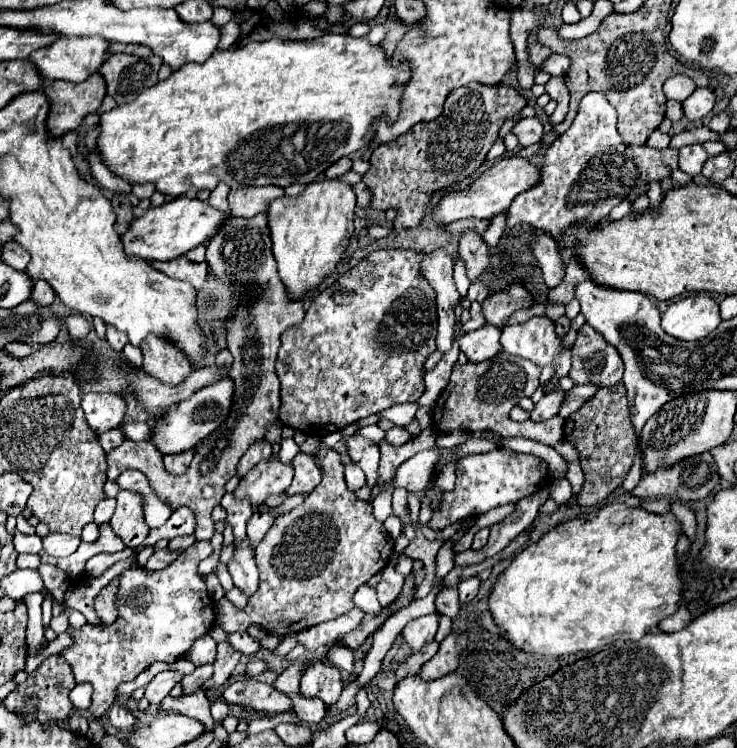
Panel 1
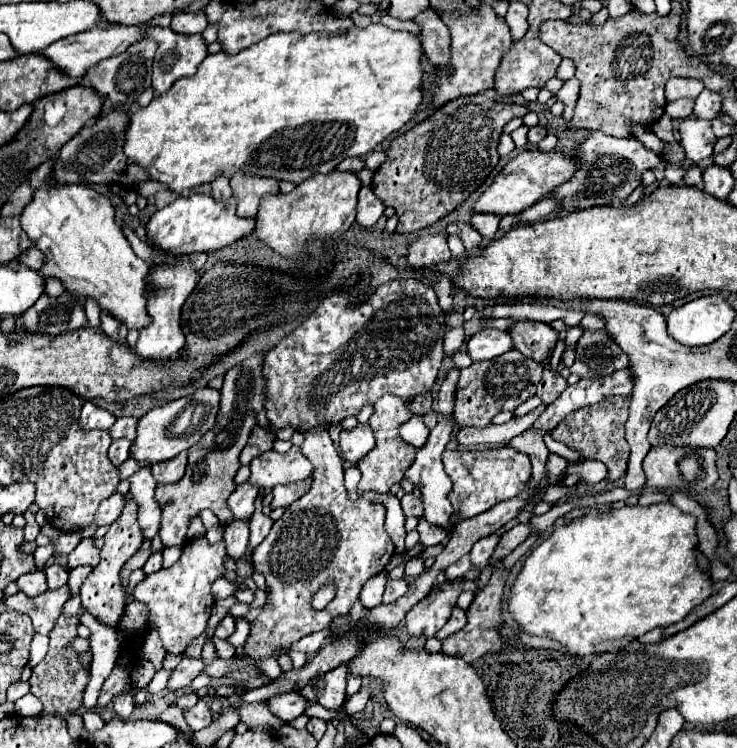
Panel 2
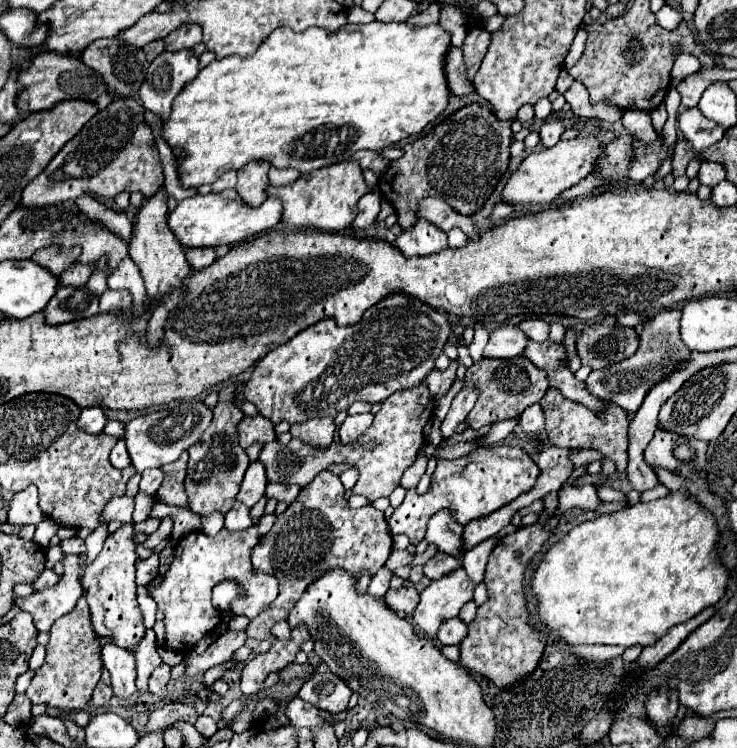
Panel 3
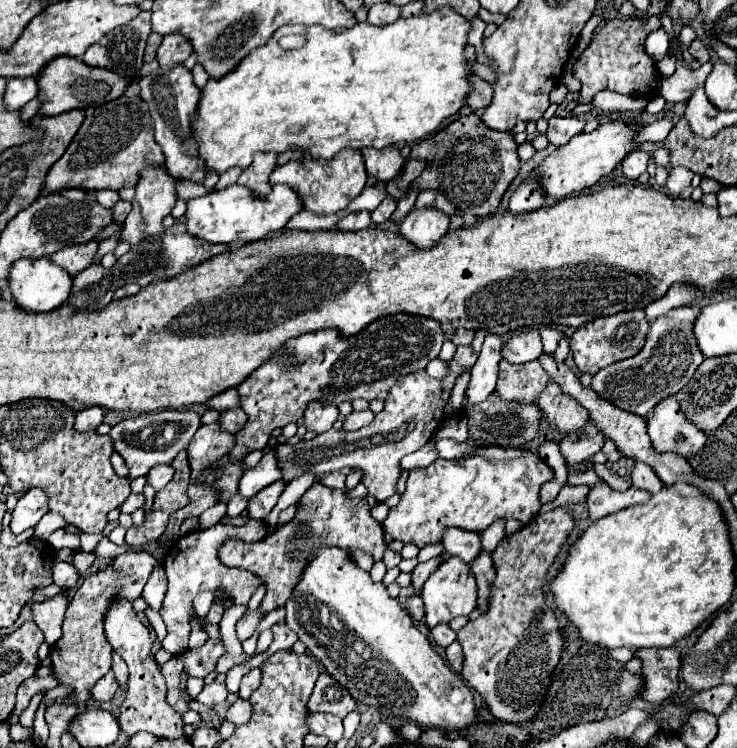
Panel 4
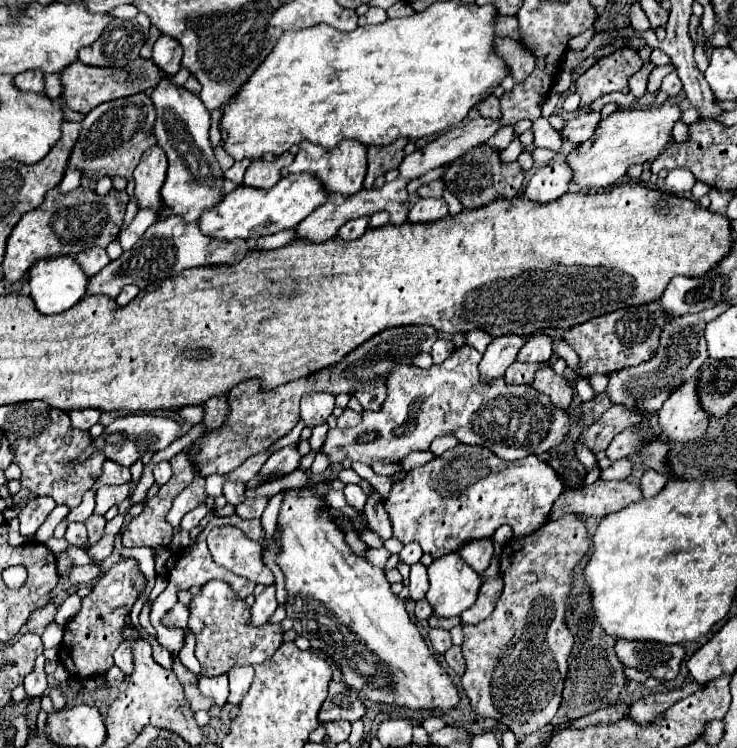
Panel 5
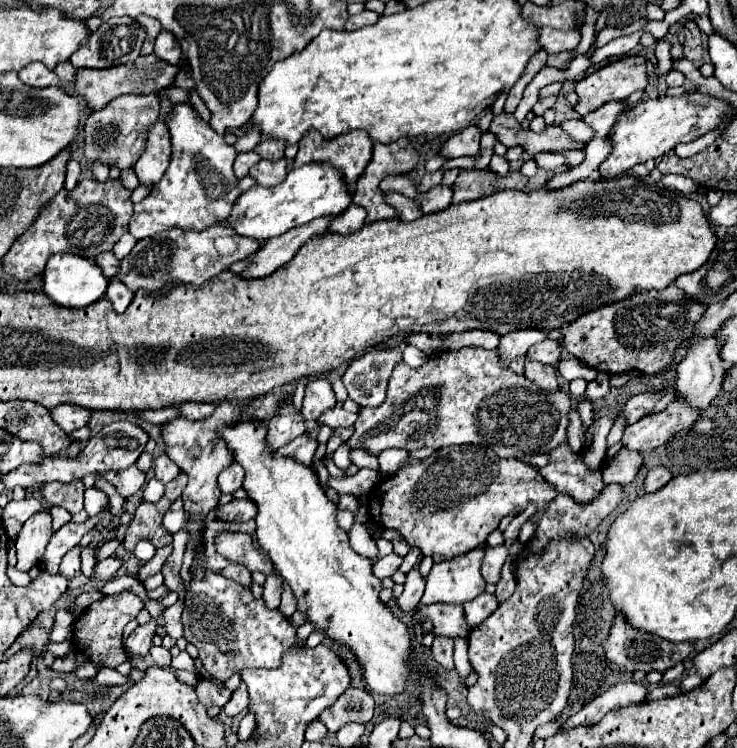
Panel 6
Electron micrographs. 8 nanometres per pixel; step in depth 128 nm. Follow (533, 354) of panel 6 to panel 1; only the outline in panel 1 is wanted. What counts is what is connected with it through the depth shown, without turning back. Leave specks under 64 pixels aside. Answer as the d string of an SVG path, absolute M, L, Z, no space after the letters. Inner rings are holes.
M486 324L474 332L466 332L460 336L460 350L468 356L470 362L490 360L502 350L500 334L500 328L492 328L492 324Z

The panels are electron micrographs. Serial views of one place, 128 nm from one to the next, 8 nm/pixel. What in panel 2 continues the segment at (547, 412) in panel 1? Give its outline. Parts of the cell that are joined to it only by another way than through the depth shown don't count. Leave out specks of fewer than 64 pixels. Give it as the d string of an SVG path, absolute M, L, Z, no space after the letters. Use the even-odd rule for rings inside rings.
M538 406L536 410L528 412L522 418L514 418L502 426L490 424L486 428L460 428L458 430L458 442L462 448L468 446L500 446L500 444L508 444L514 436L522 434L526 428L530 428L536 420L536 416L542 414L546 406Z

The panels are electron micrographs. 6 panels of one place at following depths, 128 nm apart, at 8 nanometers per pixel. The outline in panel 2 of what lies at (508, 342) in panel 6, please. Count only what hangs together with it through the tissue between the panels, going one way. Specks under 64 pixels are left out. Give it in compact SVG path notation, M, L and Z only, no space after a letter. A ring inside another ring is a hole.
M452 416L442 418L442 420L434 426L434 430L430 430L428 444L418 450L412 468L408 468L408 472L406 472L406 478L410 478L410 482L414 482L414 486L418 486L418 488L422 490L422 494L424 494L424 504L426 504L426 510L430 512L430 524L432 524L432 526L438 526L438 528L442 528L442 530L446 530L448 534L450 534L452 528L454 528L454 524L450 522L452 504L450 504L450 500L448 500L448 492L450 492L450 488L452 488L452 480L450 480L448 474L444 472L444 464L442 464L442 458L440 458L440 456L442 456L446 444L450 442L454 430L456 430L454 418L452 418Z

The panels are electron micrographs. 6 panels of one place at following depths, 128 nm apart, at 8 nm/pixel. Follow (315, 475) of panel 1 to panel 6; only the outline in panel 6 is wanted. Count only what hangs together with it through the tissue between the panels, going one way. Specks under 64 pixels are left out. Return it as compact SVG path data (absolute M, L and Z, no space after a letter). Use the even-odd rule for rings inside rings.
M232 500L226 506L218 506L216 520L230 520L230 522L248 522L256 516L256 504L252 500Z

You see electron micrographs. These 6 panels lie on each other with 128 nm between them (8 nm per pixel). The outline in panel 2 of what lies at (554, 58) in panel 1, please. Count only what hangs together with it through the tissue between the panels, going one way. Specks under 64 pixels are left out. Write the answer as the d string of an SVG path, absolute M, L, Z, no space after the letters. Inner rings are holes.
M562 60L560 62L560 66L558 66L558 72L556 72L556 78L560 78L562 82L566 82L566 80L570 80L574 76L574 64L570 62L570 60Z

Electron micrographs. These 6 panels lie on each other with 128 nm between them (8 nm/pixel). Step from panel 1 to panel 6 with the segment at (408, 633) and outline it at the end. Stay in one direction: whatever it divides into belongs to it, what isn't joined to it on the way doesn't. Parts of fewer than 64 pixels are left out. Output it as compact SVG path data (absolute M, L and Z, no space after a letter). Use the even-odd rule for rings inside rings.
M476 548L468 554L452 558L448 562L434 564L428 578L426 590L420 606L428 604L466 604L484 592L484 578L480 574L480 564L484 558L484 548Z

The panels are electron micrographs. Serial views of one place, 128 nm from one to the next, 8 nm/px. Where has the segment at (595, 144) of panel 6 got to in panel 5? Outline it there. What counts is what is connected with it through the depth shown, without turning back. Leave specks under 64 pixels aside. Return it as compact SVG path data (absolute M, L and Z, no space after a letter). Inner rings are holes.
M564 144L564 152L558 152L554 162L536 170L536 174L528 182L524 198L544 204L544 202L556 200L568 192L574 172L572 172L570 164L566 162L566 156L568 156L568 146Z

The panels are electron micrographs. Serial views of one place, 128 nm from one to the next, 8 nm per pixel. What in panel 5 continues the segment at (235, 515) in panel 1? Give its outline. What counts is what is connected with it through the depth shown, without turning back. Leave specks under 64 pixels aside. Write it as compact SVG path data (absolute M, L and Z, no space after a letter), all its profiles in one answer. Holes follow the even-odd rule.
M290 444L286 448L280 448L280 450L272 452L272 456L262 466L260 474L254 480L250 480L246 486L254 488L254 486L260 486L266 480L272 480L272 478L278 478L282 474L290 474L290 472L298 470L300 468L300 458L302 456L298 454L298 444Z

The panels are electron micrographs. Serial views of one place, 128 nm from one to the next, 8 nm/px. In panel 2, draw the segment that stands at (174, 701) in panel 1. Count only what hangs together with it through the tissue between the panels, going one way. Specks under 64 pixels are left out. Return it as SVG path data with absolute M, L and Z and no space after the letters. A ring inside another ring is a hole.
M198 700L198 704L196 704L194 708L190 708L190 710L184 712L184 718L186 718L186 722L188 722L192 728L196 728L196 732L198 732L198 730L206 728L206 726L212 722L214 716L212 716L208 704L206 704L204 700Z

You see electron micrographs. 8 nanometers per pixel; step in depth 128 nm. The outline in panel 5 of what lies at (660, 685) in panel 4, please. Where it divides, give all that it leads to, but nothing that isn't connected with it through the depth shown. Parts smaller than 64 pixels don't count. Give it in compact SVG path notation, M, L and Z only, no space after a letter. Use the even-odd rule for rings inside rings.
M616 640L616 656L624 666L644 670L652 678L672 680L686 656L680 644L660 644L650 640Z

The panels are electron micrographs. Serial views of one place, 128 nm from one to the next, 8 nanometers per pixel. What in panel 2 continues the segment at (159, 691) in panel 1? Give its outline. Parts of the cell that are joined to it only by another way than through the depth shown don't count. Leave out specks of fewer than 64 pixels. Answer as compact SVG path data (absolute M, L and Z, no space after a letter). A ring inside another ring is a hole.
M182 656L182 662L174 668L172 678L168 682L168 690L184 690L190 686L190 682L204 670L202 658L190 658Z

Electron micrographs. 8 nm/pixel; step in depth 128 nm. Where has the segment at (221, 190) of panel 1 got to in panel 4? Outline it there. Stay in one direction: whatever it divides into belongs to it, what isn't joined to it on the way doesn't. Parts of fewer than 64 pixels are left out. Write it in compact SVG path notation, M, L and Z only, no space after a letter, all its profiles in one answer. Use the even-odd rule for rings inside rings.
M230 168L230 170L226 170L222 176L220 176L220 182L216 184L216 188L226 188L226 186L232 186L232 184L236 184L236 180L238 180L238 176L242 174L242 168Z

